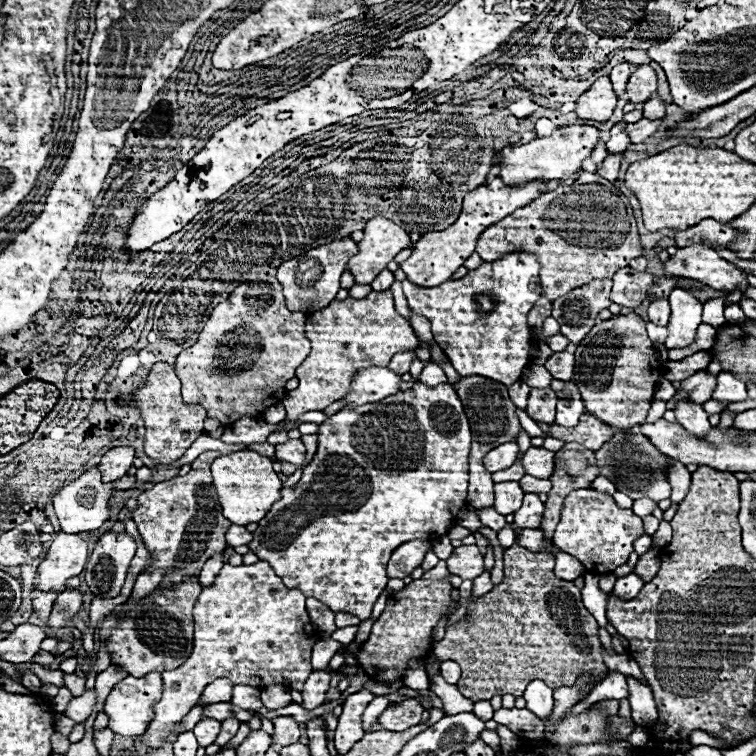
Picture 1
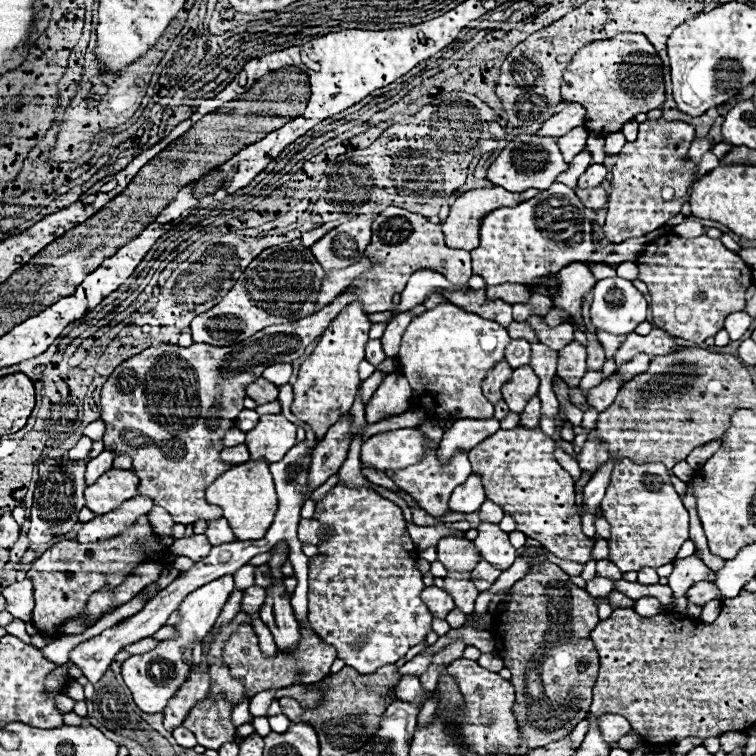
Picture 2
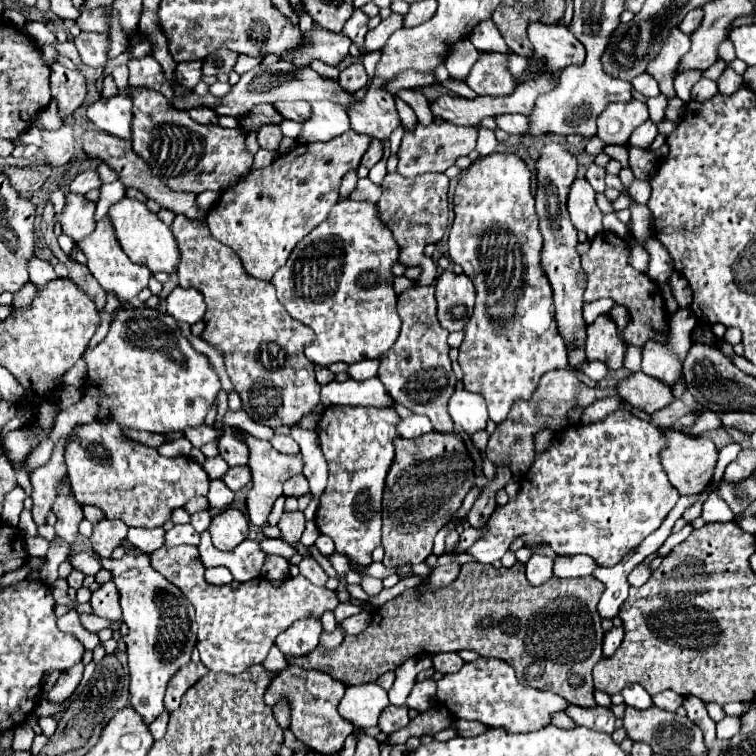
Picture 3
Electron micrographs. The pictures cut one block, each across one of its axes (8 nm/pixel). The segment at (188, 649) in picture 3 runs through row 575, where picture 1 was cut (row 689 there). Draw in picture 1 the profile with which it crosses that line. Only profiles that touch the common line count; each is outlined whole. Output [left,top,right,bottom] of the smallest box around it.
[102,672,162,736]

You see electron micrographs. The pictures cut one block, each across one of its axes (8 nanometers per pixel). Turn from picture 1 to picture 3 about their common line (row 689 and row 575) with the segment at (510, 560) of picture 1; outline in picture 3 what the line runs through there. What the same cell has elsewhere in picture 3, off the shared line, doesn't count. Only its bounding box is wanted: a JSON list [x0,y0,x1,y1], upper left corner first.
[290,562,604,706]

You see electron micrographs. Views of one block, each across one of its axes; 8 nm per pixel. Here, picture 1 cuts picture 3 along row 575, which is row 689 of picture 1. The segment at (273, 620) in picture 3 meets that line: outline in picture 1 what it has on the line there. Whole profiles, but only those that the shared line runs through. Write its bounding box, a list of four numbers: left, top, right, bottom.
[138,562,320,748]

